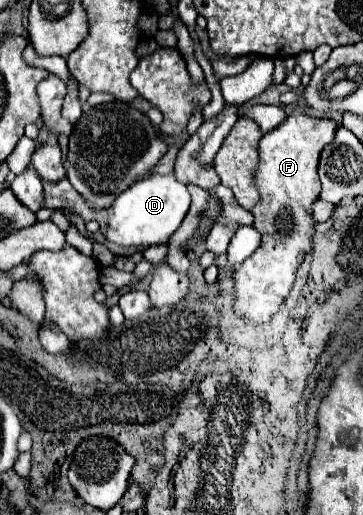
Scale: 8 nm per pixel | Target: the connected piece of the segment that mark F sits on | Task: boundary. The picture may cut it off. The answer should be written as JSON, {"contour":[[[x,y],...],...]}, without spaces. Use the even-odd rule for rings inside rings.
{"contour":[[[296,110],[260,140],[260,166],[256,180],[262,200],[256,208],[252,208],[252,214],[256,218],[254,226],[262,234],[262,244],[234,272],[236,314],[254,322],[268,322],[288,296],[294,284],[296,268],[312,250],[314,220],[310,212],[320,194],[320,180],[316,172],[318,156],[322,148],[334,140],[336,130],[338,124],[332,118],[314,118]]]}

